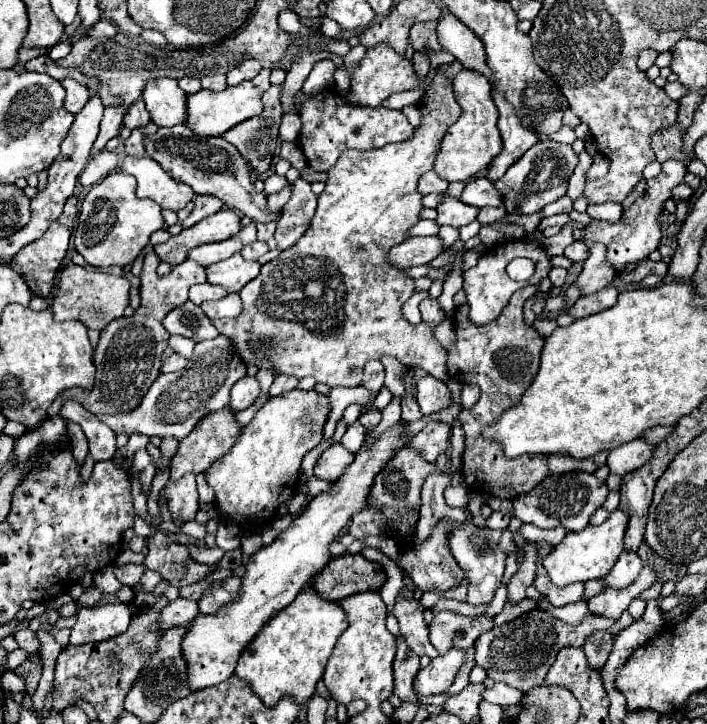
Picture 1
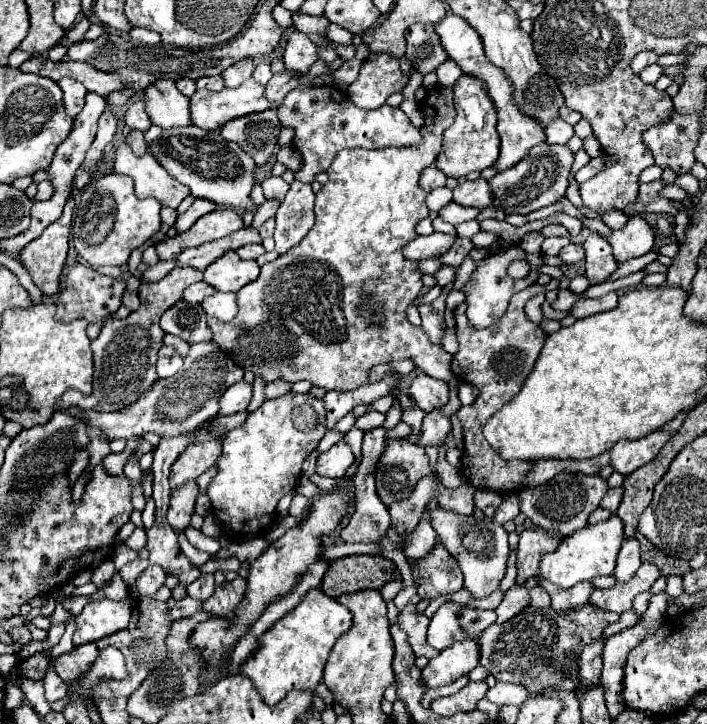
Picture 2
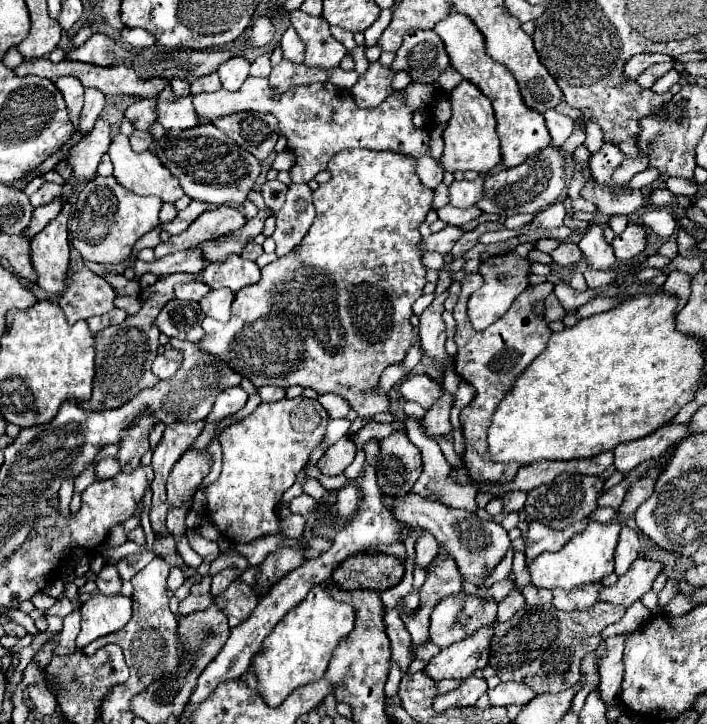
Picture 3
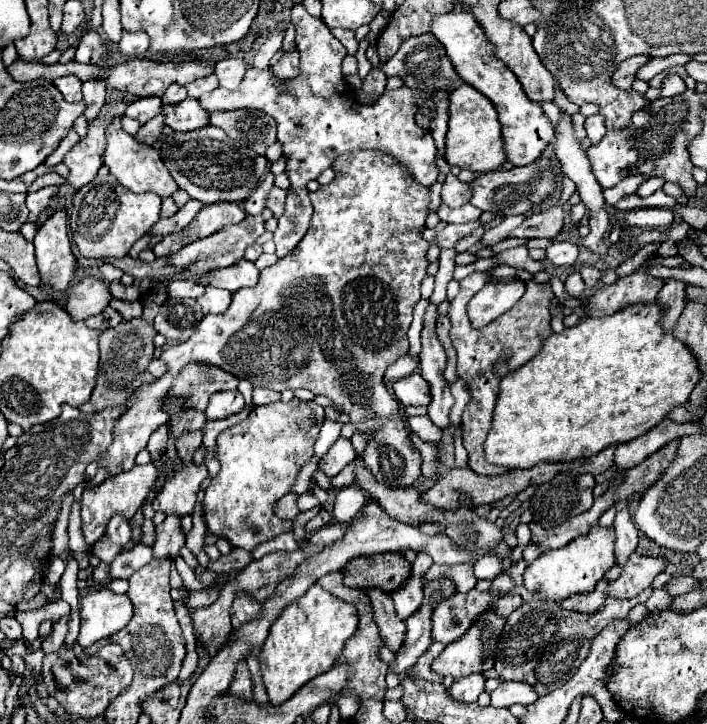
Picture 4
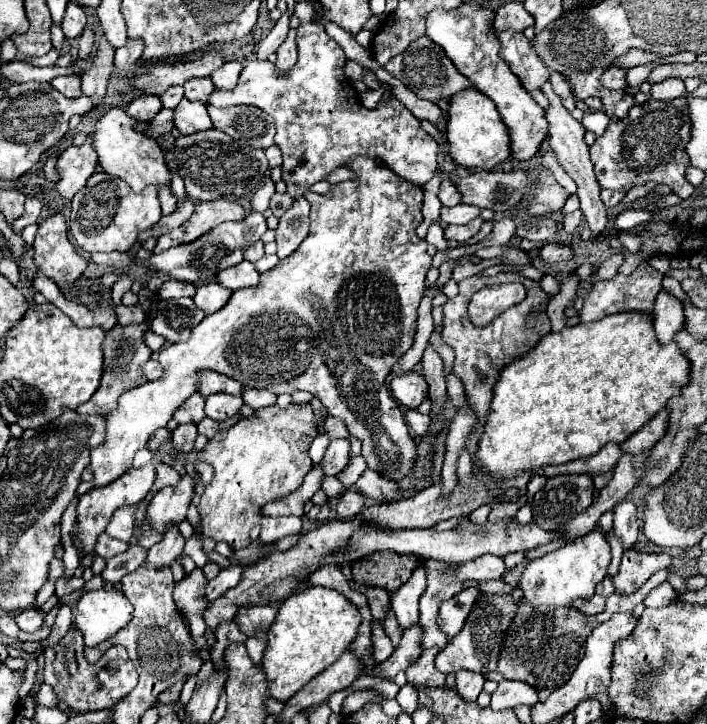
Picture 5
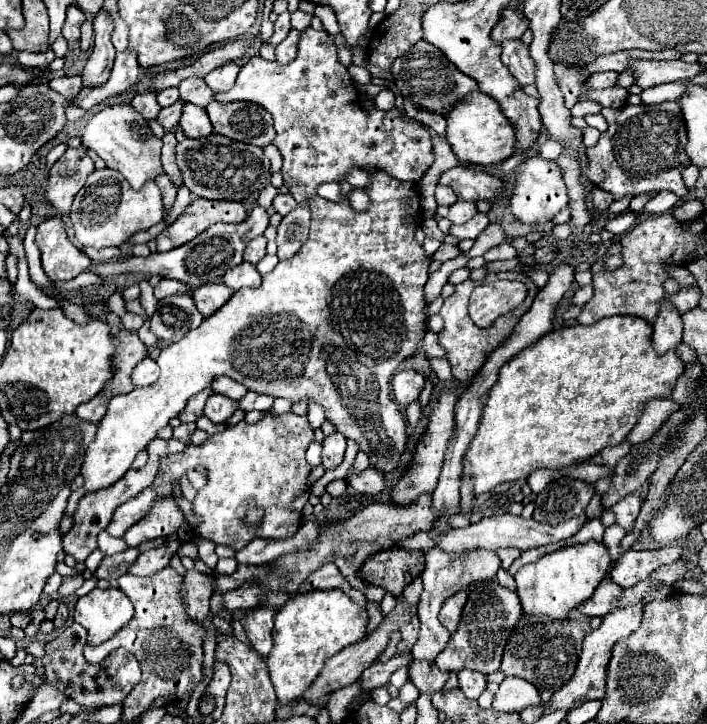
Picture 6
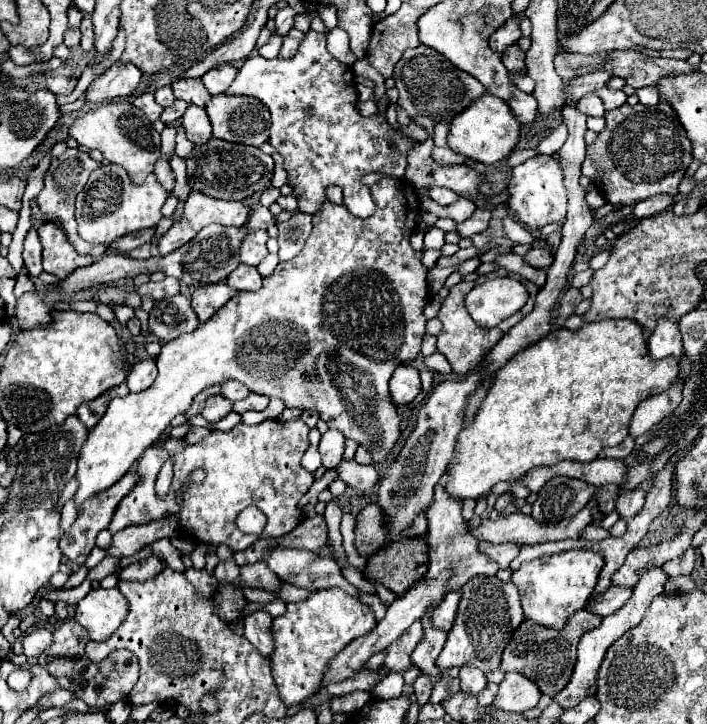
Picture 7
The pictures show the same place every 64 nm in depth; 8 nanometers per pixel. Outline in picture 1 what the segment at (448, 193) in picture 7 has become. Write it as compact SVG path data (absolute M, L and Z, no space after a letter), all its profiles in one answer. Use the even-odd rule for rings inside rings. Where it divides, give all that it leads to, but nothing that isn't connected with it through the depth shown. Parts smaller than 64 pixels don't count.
M478 178L478 180L468 182L464 192L460 194L460 200L466 202L468 206L476 206L476 208L502 204L498 198L498 190L494 190L494 186L488 178Z

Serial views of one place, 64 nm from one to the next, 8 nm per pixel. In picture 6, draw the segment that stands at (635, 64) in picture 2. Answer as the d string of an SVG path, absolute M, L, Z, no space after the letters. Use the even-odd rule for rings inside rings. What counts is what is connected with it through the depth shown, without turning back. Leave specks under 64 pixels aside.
M596 72L586 78L584 90L602 90L602 88L612 88L616 86L616 72Z

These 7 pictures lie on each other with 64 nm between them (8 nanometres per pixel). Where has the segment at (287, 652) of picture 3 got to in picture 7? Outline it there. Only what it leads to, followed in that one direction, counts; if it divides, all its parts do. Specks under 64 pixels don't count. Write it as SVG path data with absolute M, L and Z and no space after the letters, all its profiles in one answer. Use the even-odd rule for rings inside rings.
M340 588L316 590L304 602L286 606L286 614L274 618L276 648L270 658L272 676L286 706L304 704L320 690L328 662L342 652L350 640L374 630L376 618L370 606L362 604L356 596L348 596Z

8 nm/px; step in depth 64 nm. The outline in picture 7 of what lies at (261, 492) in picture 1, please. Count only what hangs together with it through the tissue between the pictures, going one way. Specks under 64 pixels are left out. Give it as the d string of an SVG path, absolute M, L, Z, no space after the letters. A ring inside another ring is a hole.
M272 418L256 426L240 426L244 424L236 424L230 432L212 430L202 442L188 444L180 454L174 456L170 456L164 448L156 444L148 446L138 460L136 474L140 476L140 482L130 490L128 496L122 498L108 530L116 534L126 526L174 516L178 518L178 524L184 530L184 534L204 544L226 544L234 552L246 550L260 538L280 538L294 530L294 526L300 522L300 512L296 504L314 482L312 474L308 474L300 464L302 454L310 446L310 428L300 420L280 424ZM168 458L174 460L174 480L168 498L160 500L154 496L154 482L156 474ZM196 468L204 470L206 474L202 484L192 484L190 480L190 472ZM178 496L182 498L182 504L178 502ZM246 506L258 506L266 514L268 524L262 530L262 534L244 534L236 528L234 520L238 512Z

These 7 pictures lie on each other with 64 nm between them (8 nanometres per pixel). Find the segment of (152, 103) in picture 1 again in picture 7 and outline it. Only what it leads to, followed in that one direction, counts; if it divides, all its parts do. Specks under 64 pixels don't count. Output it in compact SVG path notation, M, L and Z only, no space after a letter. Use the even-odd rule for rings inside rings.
M188 106L182 116L182 126L186 128L186 138L198 146L206 144L212 138L212 126L204 108Z

